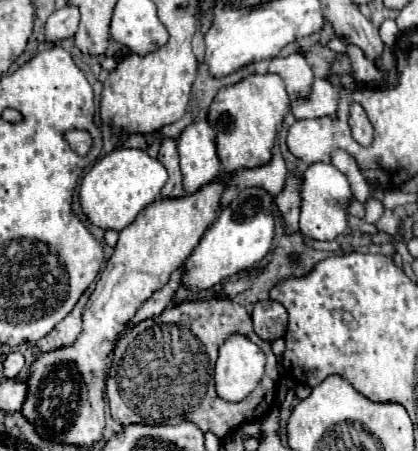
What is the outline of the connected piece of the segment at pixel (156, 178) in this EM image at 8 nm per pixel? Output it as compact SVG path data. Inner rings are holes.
M116 148L108 152L102 160L94 164L94 168L84 176L80 184L80 204L84 214L96 226L108 230L122 230L130 222L134 222L136 214L160 198L160 190L168 180L168 172L158 158L148 156L148 152L138 148Z

